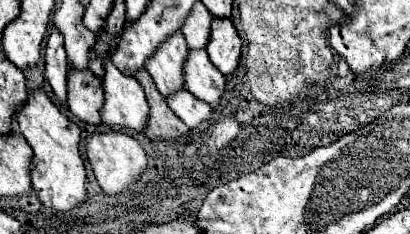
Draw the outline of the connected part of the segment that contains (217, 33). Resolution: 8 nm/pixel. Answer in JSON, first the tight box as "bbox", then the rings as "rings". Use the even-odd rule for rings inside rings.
{"bbox":[205,17,241,75],"rings":[[[213,17],[211,35],[209,35],[209,43],[205,49],[207,49],[213,65],[223,75],[229,75],[237,69],[239,55],[241,55],[241,39],[229,19]]]}

